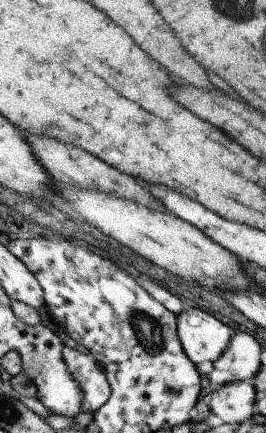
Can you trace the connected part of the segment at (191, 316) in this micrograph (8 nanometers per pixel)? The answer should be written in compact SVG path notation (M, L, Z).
M191 307L178 316L178 336L195 365L217 361L233 339L233 329L203 309Z

